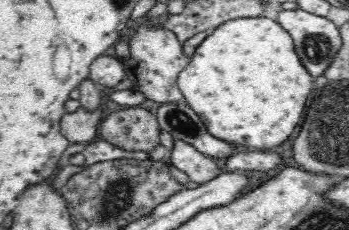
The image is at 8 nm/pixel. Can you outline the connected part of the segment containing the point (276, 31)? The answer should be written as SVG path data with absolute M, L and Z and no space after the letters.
M241 17L227 21L209 33L191 57L189 67L181 71L177 83L189 107L201 117L213 137L245 149L263 151L277 147L291 137L305 111L313 79L315 77L301 63L295 41L285 27L267 17Z

